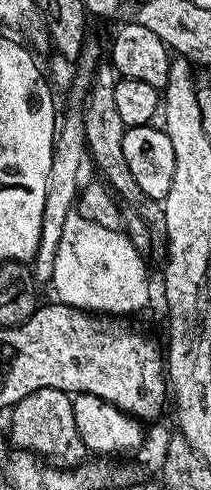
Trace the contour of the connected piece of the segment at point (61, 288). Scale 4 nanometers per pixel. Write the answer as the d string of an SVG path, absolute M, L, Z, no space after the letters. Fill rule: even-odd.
M70 215L65 219L65 225L62 228L61 241L57 244L56 258L53 264L53 275L49 282L50 288L55 288L55 293L60 302L65 305L71 305L75 309L86 309L96 315L113 315L109 313L135 313L138 309L143 309L151 301L151 285L147 282L147 265L144 254L139 252L138 247L129 240L126 233L119 229L110 229L109 227L97 227L97 223L93 223L89 219L85 219L81 215Z

